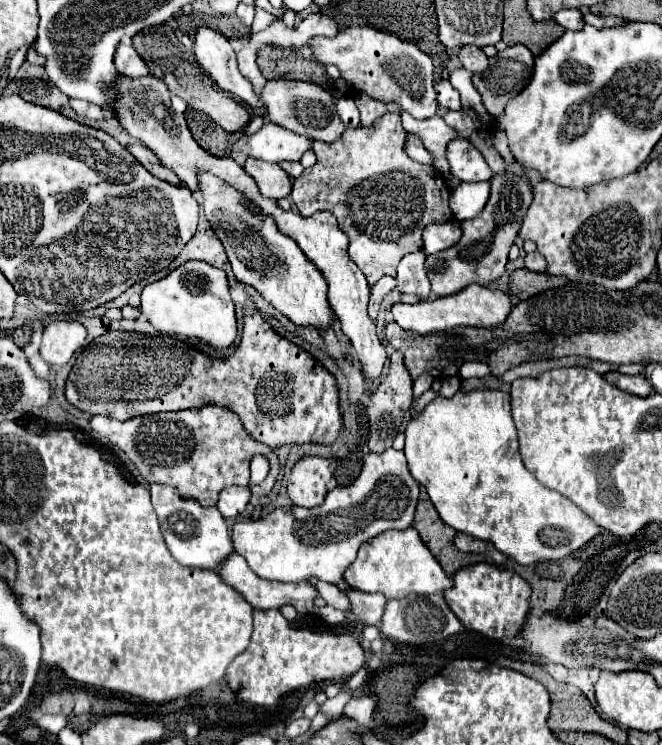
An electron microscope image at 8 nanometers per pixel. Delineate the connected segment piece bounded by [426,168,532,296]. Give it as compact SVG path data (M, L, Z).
M506 168L502 174L492 176L490 180L490 198L480 212L480 216L472 220L464 220L460 226L464 230L458 244L438 254L426 256L426 272L432 284L432 292L436 296L450 296L466 288L468 284L488 286L496 278L504 274L504 266L508 262L508 250L518 236L522 226L522 216L526 214L532 202L532 190L522 176L516 176L512 168Z

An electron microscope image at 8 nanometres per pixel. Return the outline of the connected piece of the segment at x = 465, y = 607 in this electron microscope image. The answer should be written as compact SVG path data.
M472 564L460 568L454 574L454 586L444 590L446 604L458 616L458 620L488 638L512 640L522 630L526 614L530 610L530 588L528 584L512 570L498 568L494 564Z

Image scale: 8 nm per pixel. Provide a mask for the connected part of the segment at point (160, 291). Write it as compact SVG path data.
M198 260L186 262L166 278L146 284L142 290L142 314L160 334L204 342L214 354L226 354L238 334L226 272Z

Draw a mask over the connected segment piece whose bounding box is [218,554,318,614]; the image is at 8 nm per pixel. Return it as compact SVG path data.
M240 554L228 556L228 560L222 564L222 568L220 568L218 574L222 576L222 580L224 580L226 584L230 584L232 588L236 588L236 590L252 604L252 608L256 608L256 610L282 608L282 606L290 604L290 606L294 606L300 614L310 614L310 612L312 612L312 606L314 606L314 598L318 596L318 592L316 592L316 588L314 588L312 582L284 584L284 582L270 582L270 580L264 580L264 578L256 576L256 574L250 570L248 562L246 562Z

